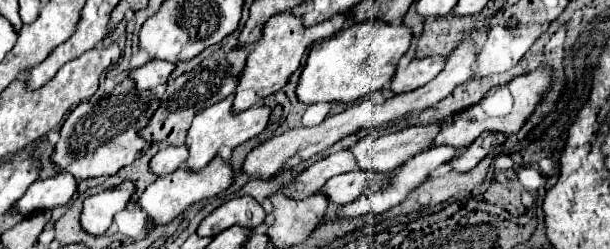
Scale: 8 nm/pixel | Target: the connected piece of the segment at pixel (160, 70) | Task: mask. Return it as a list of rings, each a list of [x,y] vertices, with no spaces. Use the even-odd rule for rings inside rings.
[[[149,61],[149,63],[133,69],[129,73],[129,79],[133,79],[133,83],[141,91],[145,91],[145,89],[153,89],[161,83],[167,83],[173,69],[175,69],[175,65],[169,61]]]

